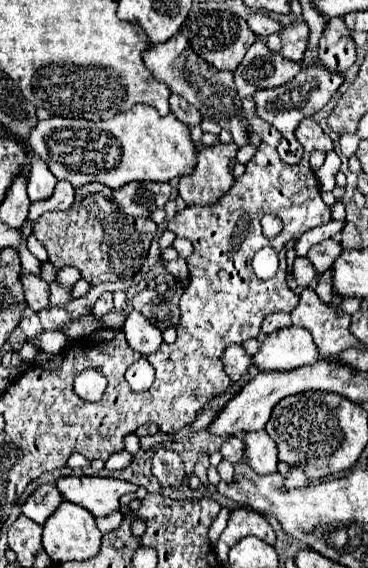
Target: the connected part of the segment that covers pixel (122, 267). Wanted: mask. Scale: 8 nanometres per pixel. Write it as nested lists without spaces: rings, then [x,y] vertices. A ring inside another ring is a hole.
[[[87,183],[87,185],[75,189],[75,201],[67,211],[45,213],[37,221],[33,235],[47,249],[49,261],[55,265],[55,269],[63,269],[67,265],[77,267],[81,271],[81,279],[85,279],[89,285],[99,285],[103,281],[131,281],[139,273],[143,261],[149,255],[149,247],[155,237],[155,231],[157,231],[157,225],[151,217],[133,219],[133,217],[125,215],[113,201],[113,191],[107,185]]]

